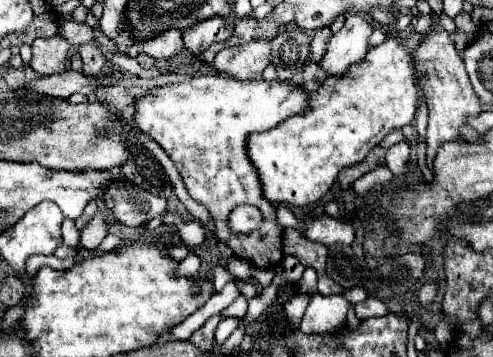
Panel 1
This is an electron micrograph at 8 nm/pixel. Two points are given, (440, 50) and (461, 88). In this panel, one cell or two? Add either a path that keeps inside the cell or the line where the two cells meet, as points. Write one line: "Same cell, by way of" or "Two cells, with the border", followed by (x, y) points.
Same cell, by way of (463, 82)

